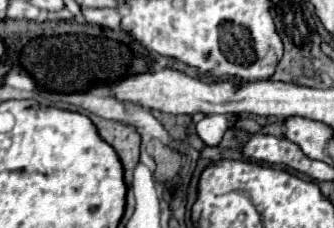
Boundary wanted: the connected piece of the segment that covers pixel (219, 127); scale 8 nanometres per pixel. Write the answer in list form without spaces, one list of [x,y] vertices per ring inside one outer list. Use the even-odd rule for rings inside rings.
[[[205,115],[199,123],[197,123],[197,135],[211,147],[219,145],[223,133],[227,129],[231,129],[231,125],[235,123],[237,115]]]

